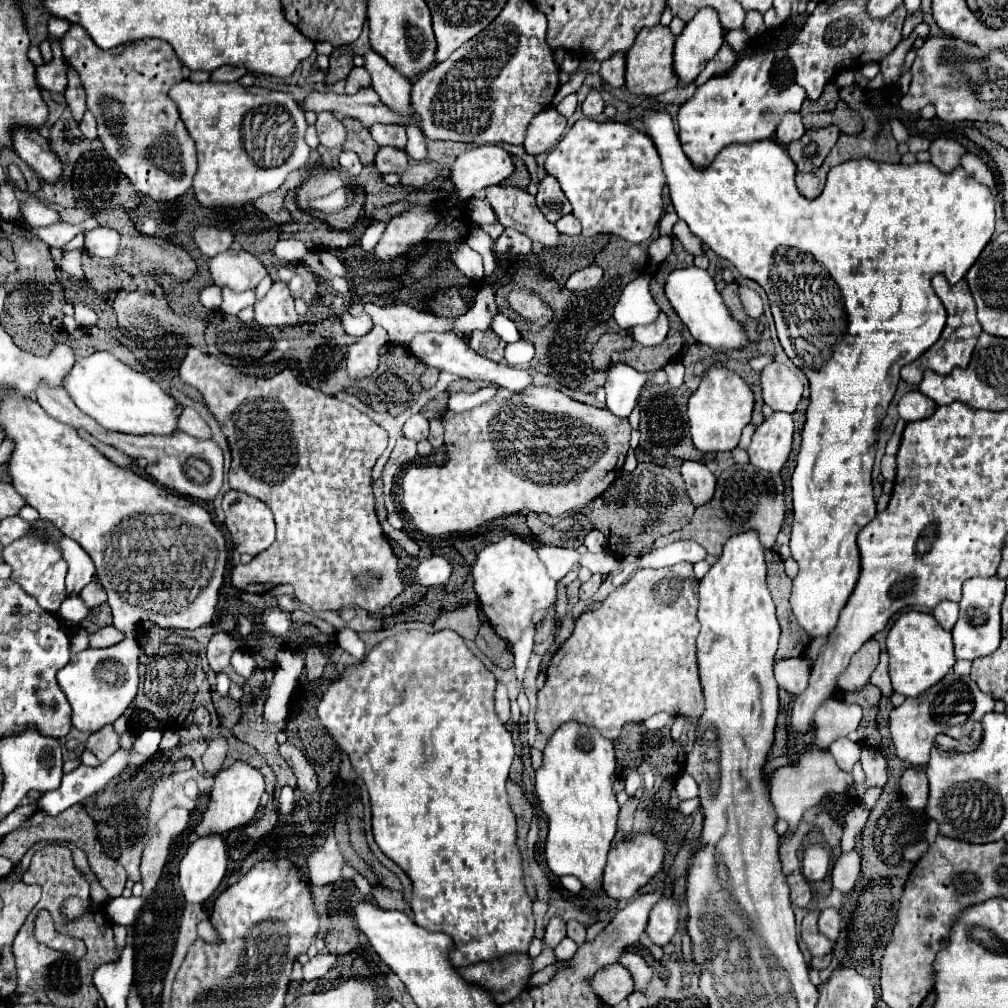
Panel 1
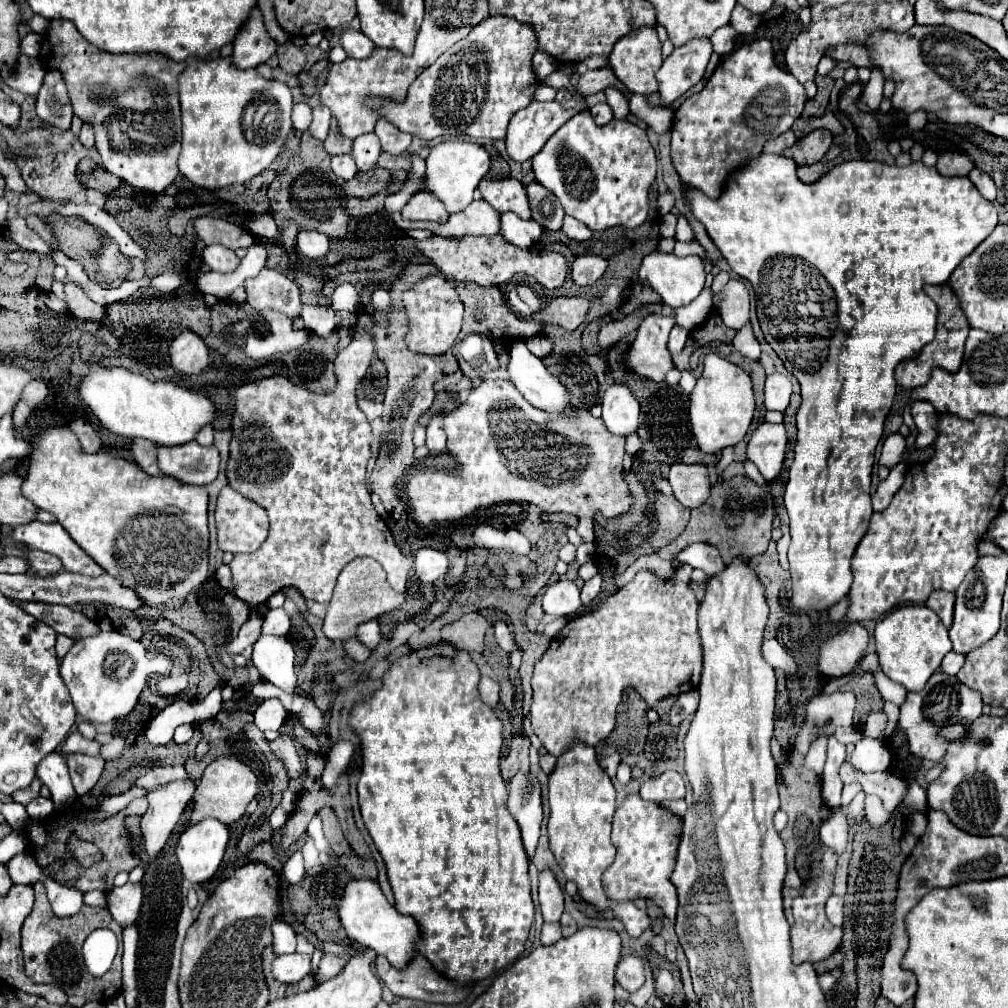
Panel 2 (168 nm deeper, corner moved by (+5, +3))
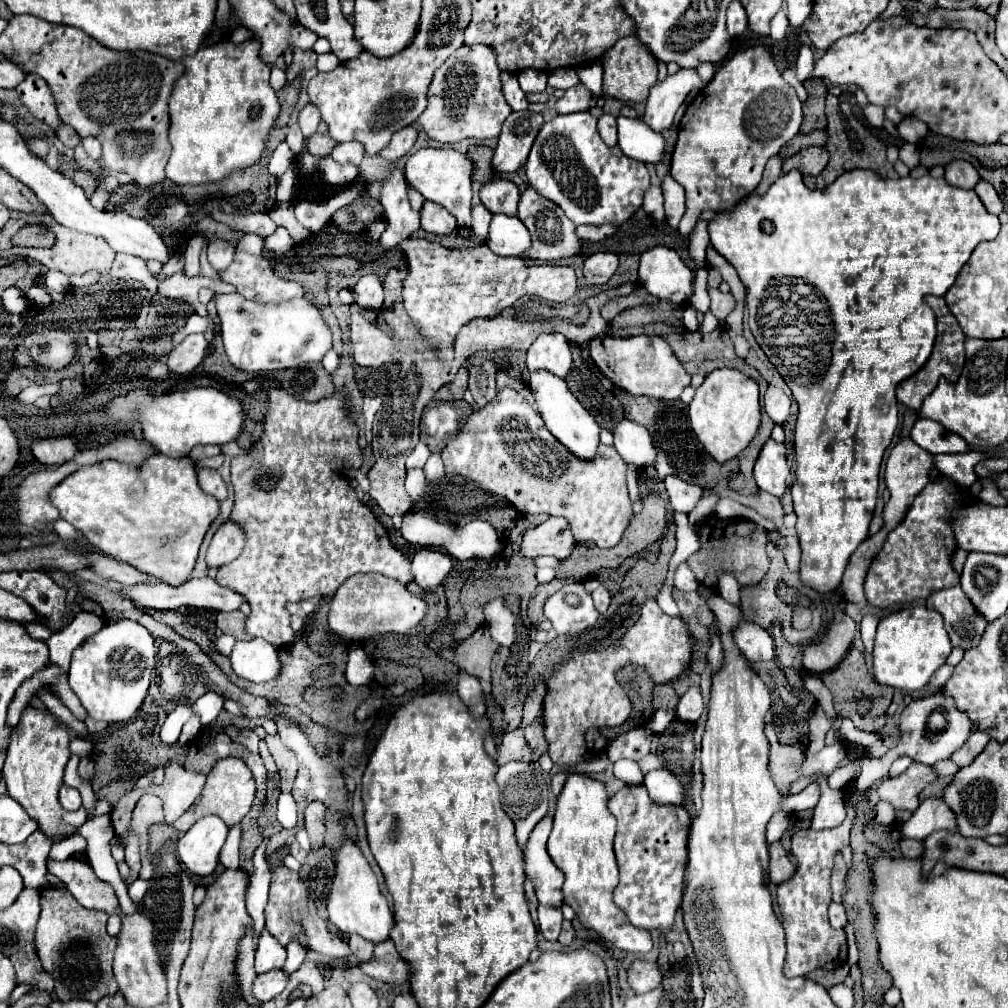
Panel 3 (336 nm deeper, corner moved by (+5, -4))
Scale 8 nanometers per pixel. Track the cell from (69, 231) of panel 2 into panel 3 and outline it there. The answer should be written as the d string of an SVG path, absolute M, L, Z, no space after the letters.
M24 226L20 228L12 240L14 246L40 246L40 248L50 248L54 244L54 234L50 230L46 230L44 226Z

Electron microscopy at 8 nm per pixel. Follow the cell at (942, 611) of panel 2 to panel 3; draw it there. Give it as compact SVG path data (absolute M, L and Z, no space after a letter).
M960 584L934 590L932 596L926 598L926 606L938 610L944 616L944 624L954 648L970 650L978 646L988 622L980 612L974 614L974 604L968 600Z

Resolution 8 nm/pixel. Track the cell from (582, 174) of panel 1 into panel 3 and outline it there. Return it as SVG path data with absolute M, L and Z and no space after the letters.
M590 112L564 114L564 116L556 116L548 120L540 128L532 144L532 150L528 154L528 160L524 166L526 176L530 186L536 188L538 194L556 202L574 224L594 224L594 226L600 226L606 222L624 224L642 206L642 196L646 188L650 186L650 174L644 162L628 158L618 146L614 148L606 146L598 134L596 122L598 118L594 118Z

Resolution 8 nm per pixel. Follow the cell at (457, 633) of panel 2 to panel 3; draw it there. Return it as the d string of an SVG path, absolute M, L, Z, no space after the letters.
M480 626L470 638L466 638L454 652L456 652L456 666L466 670L468 674L490 682L490 664L492 656L500 646L492 640L488 630Z

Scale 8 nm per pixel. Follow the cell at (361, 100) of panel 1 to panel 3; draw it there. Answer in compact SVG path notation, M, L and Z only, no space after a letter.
M484 44L458 48L438 70L430 84L428 108L420 116L422 130L438 142L460 142L464 138L498 138L502 122L510 114L500 90L500 70L496 54Z

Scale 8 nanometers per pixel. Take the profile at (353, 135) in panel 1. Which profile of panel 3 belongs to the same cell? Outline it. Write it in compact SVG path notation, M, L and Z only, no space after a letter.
M320 122L318 130L308 138L306 146L308 146L308 152L310 152L310 154L324 158L324 156L328 156L328 152L332 152L332 148L336 146L336 142L328 136L328 128L326 128L326 124Z

